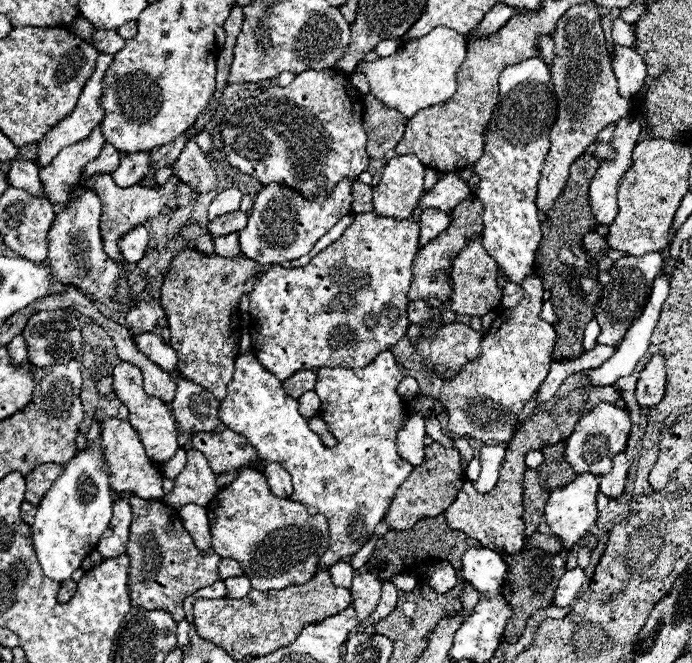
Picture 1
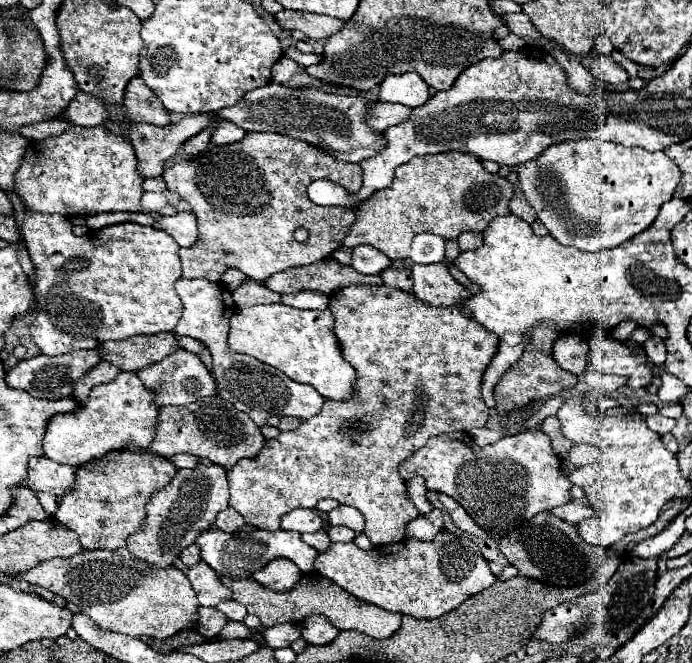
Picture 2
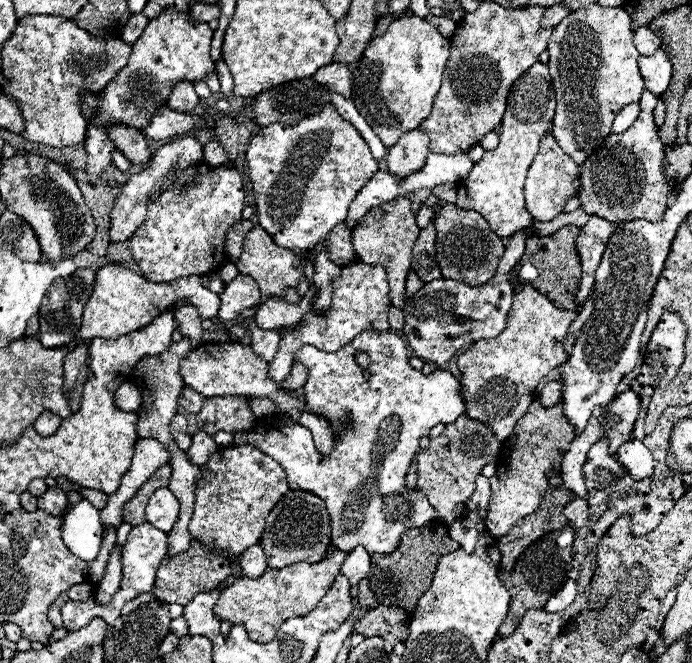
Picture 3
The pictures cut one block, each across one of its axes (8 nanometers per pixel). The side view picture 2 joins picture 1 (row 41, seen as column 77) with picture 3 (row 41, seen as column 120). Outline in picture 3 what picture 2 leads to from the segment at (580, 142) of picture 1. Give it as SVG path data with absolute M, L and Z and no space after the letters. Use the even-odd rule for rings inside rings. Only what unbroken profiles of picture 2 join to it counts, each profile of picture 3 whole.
M588 4L566 16L560 26L554 28L550 42L550 76L556 90L556 114L552 120L552 134L556 142L576 164L582 164L596 146L610 136L614 116L632 102L638 102L644 92L644 80L640 76L638 58L634 48L634 32L630 28L630 16L622 6Z

